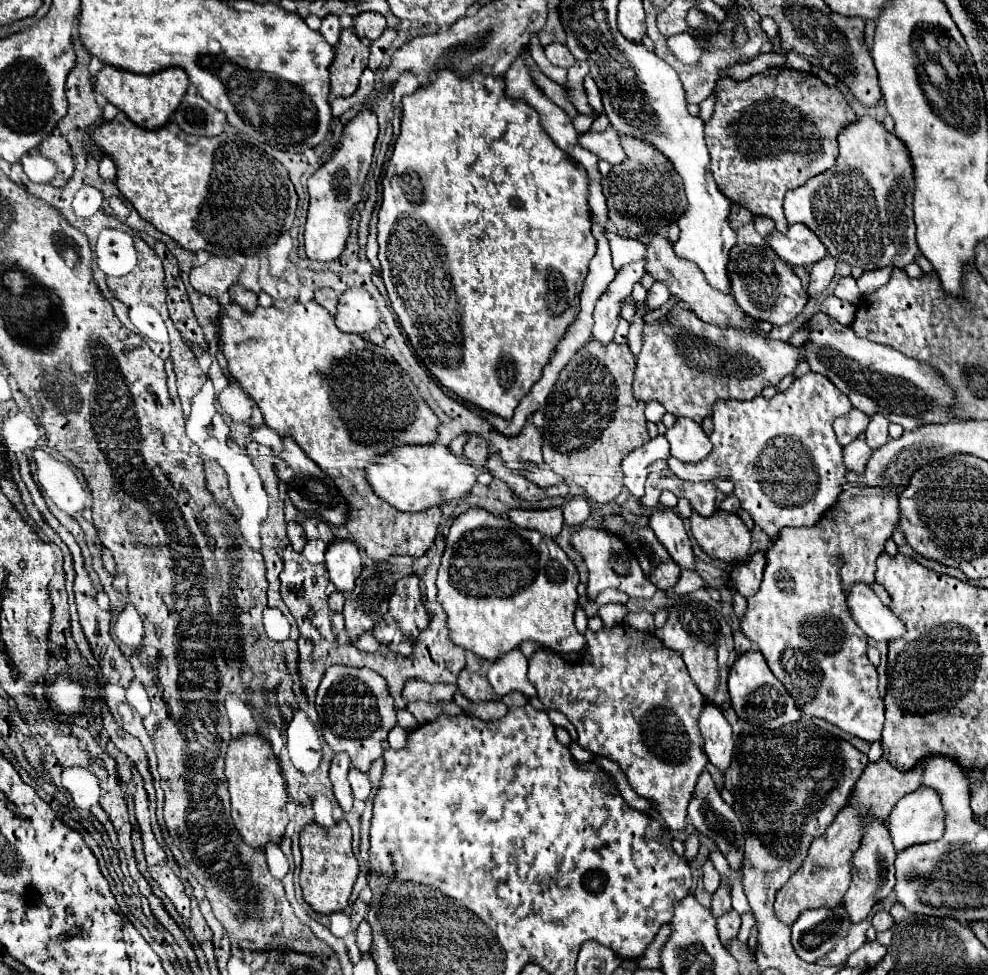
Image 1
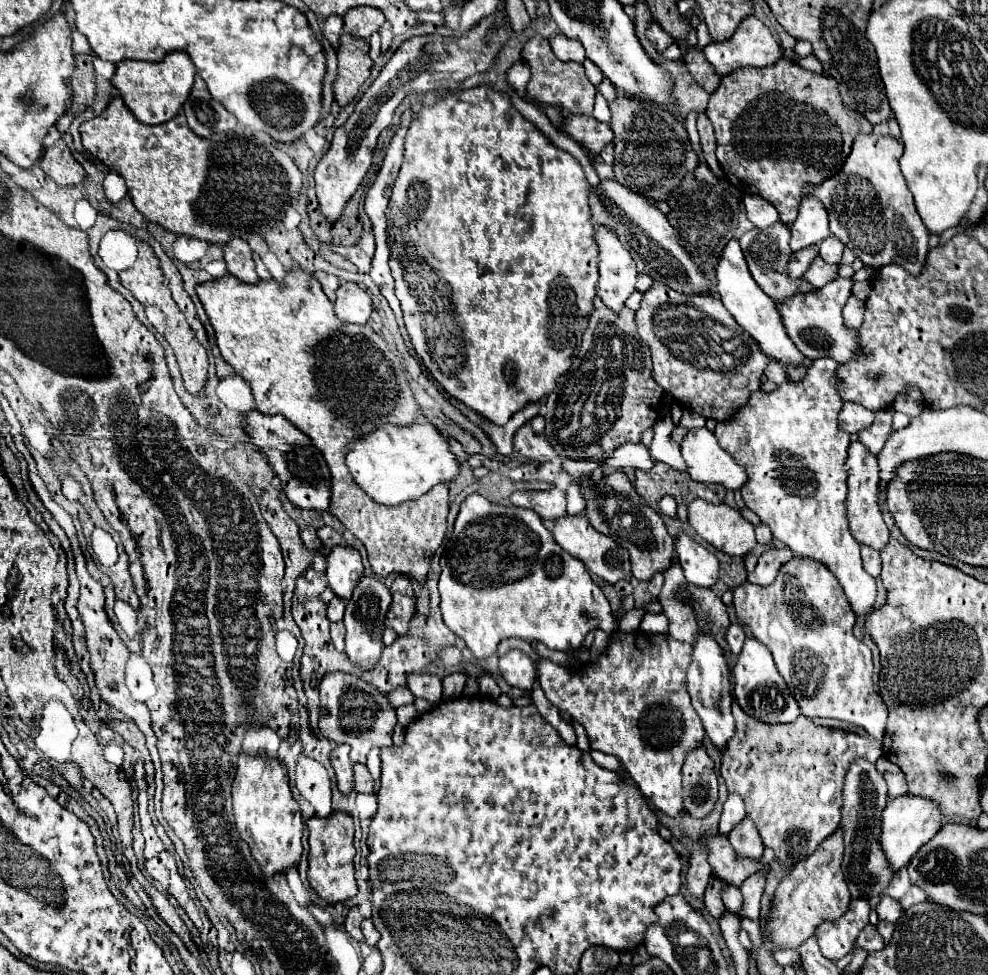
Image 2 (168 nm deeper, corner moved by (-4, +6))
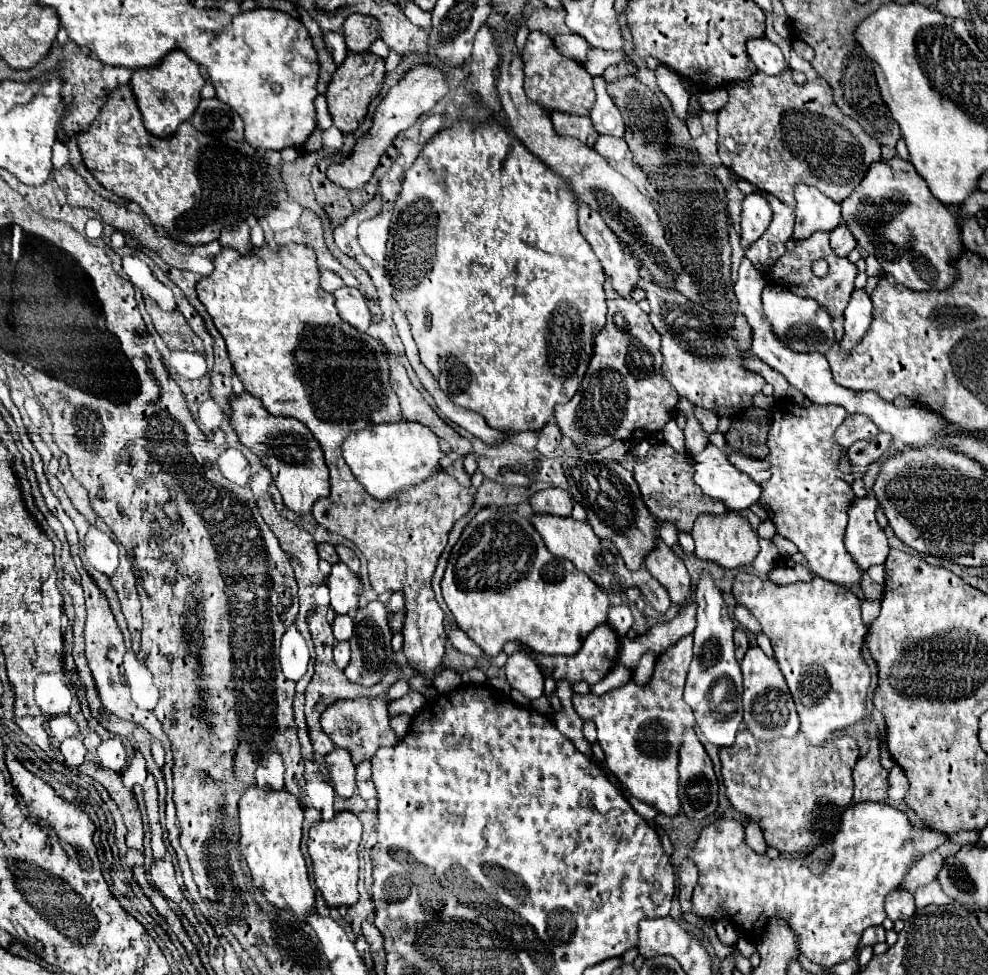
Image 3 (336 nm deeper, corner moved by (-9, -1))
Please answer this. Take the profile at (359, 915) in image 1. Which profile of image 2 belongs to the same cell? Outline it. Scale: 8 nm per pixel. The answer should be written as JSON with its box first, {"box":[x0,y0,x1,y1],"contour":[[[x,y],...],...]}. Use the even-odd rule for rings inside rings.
{"box":[344,907,362,941],"contour":[[[352,907],[346,915],[346,921],[344,921],[344,927],[346,927],[346,933],[354,939],[354,941],[362,941],[362,931],[360,931],[360,923],[362,923],[362,917],[358,913],[358,907]]]}

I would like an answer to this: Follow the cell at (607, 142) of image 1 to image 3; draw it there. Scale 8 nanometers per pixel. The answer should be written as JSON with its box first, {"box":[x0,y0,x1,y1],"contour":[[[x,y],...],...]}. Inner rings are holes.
{"box":[551,112,599,148],"contour":[[[551,112],[551,120],[553,120],[553,126],[559,136],[577,138],[583,144],[587,144],[589,148],[595,146],[595,140],[599,134],[593,128],[589,116],[569,116],[569,114],[561,114],[561,112]]]}

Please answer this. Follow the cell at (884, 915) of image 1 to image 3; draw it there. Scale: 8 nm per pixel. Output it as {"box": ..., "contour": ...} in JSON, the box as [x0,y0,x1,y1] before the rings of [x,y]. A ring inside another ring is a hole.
{"box":[885,890,915,922],"contour":[[[893,890],[893,894],[889,894],[889,898],[885,902],[885,912],[887,912],[887,918],[893,922],[909,920],[915,912],[913,896],[905,890]]]}

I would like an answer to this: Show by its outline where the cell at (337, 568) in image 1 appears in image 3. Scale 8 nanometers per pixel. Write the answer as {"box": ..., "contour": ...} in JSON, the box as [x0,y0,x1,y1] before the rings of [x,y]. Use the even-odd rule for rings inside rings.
{"box":[327,562,363,614],"contour":[[[343,562],[333,564],[327,586],[331,590],[331,606],[337,614],[353,614],[357,610],[363,586],[359,576],[351,572]]]}

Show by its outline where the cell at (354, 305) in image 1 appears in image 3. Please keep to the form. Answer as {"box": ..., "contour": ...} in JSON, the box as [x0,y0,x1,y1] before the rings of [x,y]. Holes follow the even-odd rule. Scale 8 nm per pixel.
{"box":[333,286,371,332],"contour":[[[347,286],[339,288],[333,296],[339,316],[353,328],[367,332],[367,328],[371,326],[371,312],[367,306],[367,298],[357,288],[347,288]]]}

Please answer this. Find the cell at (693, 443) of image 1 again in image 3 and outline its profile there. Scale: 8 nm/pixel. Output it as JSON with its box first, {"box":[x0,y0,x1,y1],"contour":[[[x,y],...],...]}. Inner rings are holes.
{"box":[693,444,761,512],"contour":[[[713,444],[705,446],[705,450],[699,452],[699,454],[695,454],[693,460],[695,460],[695,464],[693,464],[693,468],[695,468],[695,474],[693,474],[695,484],[697,484],[707,496],[713,496],[713,498],[717,498],[717,500],[723,500],[729,510],[739,512],[739,510],[745,510],[745,508],[749,508],[751,504],[755,504],[755,502],[759,500],[759,496],[761,496],[761,486],[755,484],[747,474],[739,472],[739,470],[727,460],[727,454],[725,454],[723,450],[719,450],[717,446],[713,446]]]}

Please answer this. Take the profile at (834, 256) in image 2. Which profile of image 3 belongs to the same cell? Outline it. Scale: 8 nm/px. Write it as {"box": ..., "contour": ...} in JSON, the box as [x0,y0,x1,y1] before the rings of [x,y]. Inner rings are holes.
{"box":[831,226,857,258],"contour":[[[839,226],[837,230],[833,230],[833,234],[831,234],[831,248],[833,248],[833,252],[837,256],[845,258],[855,246],[857,246],[857,242],[849,234],[849,230],[845,230],[845,226]]]}

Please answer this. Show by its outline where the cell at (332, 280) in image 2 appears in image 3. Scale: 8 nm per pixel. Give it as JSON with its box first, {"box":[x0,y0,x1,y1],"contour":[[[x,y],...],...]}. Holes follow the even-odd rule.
{"box":[321,272,343,294],"contour":[[[321,272],[321,288],[323,288],[325,292],[333,294],[333,292],[339,290],[341,286],[343,286],[343,280],[341,280],[337,274],[333,274],[333,272]]]}

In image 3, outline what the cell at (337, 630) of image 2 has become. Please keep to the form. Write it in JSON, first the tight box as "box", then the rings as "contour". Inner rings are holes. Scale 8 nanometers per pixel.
{"box":[333,642,349,668],"contour":[[[337,642],[333,648],[333,654],[335,654],[335,664],[339,668],[345,668],[349,662],[349,642]]]}

